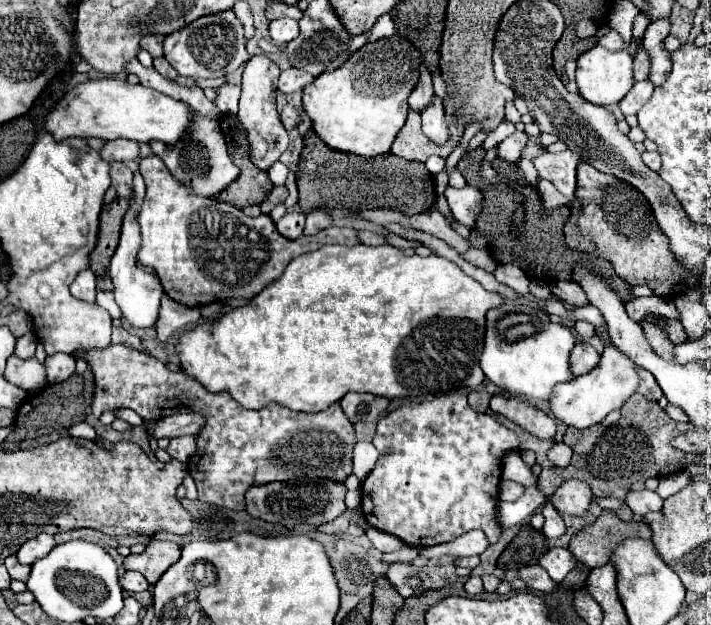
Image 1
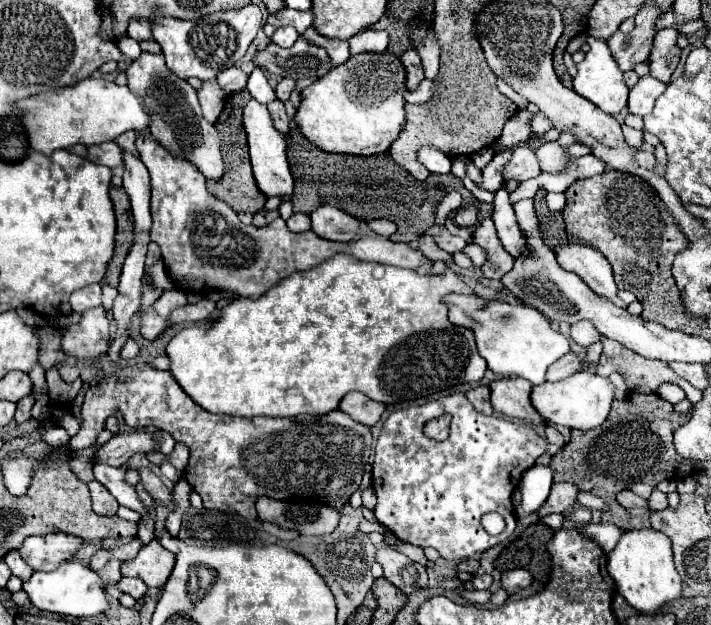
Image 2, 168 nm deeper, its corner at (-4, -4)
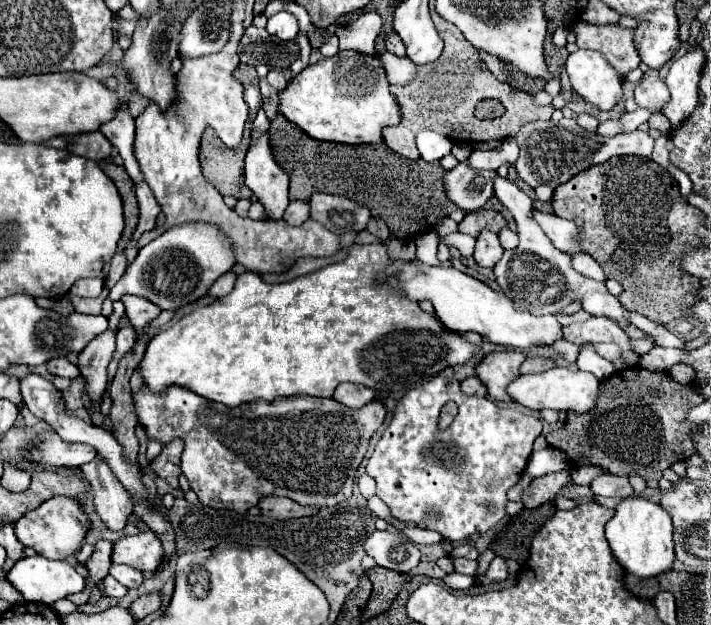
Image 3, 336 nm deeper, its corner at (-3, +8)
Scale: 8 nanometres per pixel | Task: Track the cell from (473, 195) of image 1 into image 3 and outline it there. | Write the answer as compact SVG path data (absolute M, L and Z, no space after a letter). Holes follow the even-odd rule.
M481 232L481 236L477 238L477 246L475 246L475 262L483 268L493 268L503 256L503 248L499 244L499 238L493 232Z

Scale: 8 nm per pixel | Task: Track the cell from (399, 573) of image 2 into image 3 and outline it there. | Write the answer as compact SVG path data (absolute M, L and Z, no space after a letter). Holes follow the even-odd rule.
M375 530L363 544L367 556L371 556L377 566L397 570L397 572L409 572L419 564L419 550L417 546L407 540L397 530Z

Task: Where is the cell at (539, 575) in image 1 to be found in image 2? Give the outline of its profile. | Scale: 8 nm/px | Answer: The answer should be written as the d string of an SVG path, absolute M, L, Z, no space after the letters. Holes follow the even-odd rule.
M508 570L502 574L502 588L506 588L510 594L530 586L534 582L534 576L528 570Z

